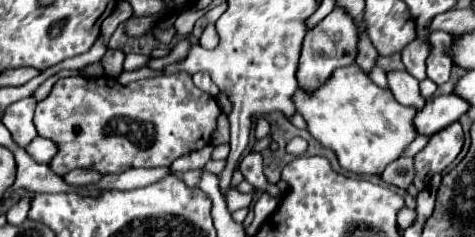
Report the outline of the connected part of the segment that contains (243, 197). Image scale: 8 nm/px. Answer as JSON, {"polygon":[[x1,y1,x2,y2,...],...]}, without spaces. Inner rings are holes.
{"polygon":[[231,188,229,196,227,196,227,208,231,208,233,212,239,210,239,208,247,208,247,206,251,206,253,197,253,193,241,194,241,192,237,192,235,188]]}

